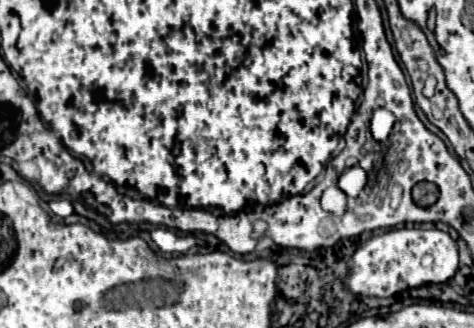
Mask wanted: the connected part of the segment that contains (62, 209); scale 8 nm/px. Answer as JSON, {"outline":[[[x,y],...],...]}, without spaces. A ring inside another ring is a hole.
{"outline":[[[56,200],[56,202],[50,202],[50,212],[58,218],[58,220],[64,220],[72,214],[72,204],[68,200]]]}

